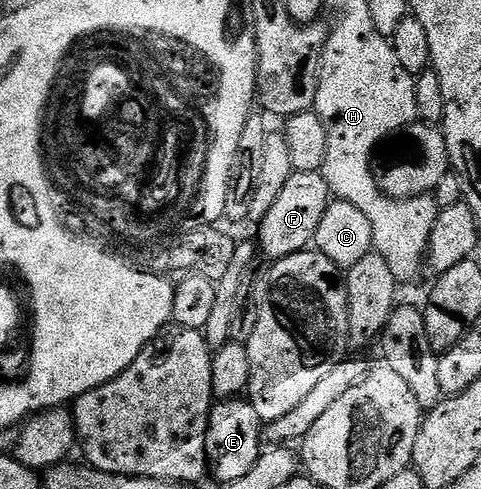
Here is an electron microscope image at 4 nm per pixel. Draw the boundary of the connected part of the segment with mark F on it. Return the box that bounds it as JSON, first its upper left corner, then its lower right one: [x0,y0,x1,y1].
[258,171,332,262]

